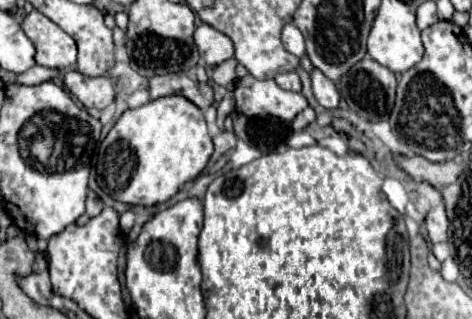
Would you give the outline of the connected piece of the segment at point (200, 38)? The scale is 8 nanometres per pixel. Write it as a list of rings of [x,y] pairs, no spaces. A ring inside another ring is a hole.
[[[198,25],[196,27],[194,43],[196,43],[196,47],[200,51],[200,57],[204,59],[206,65],[216,67],[216,65],[224,63],[226,59],[234,57],[232,41],[210,25]]]

